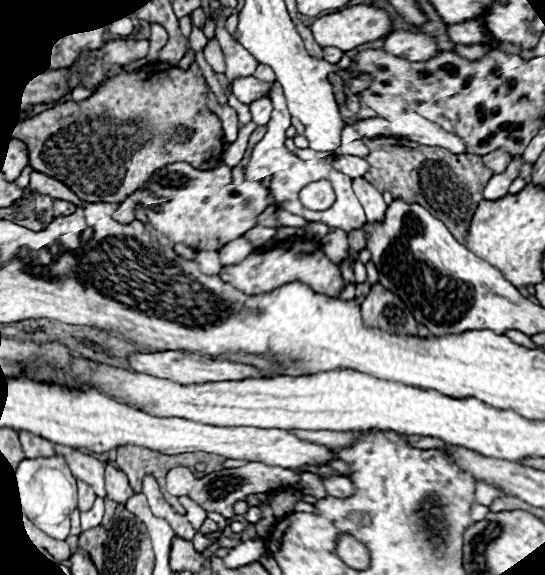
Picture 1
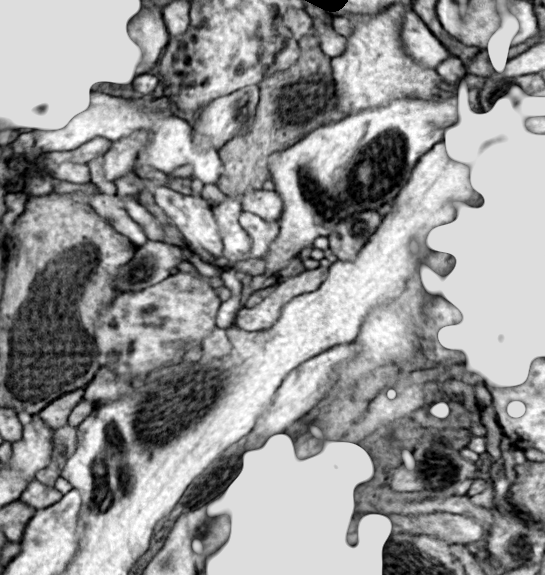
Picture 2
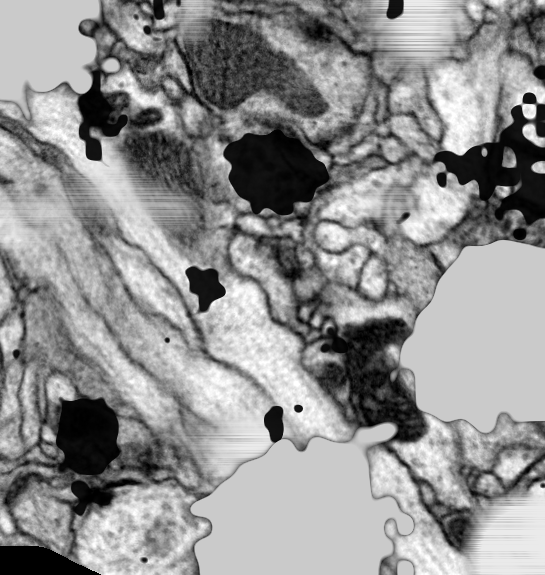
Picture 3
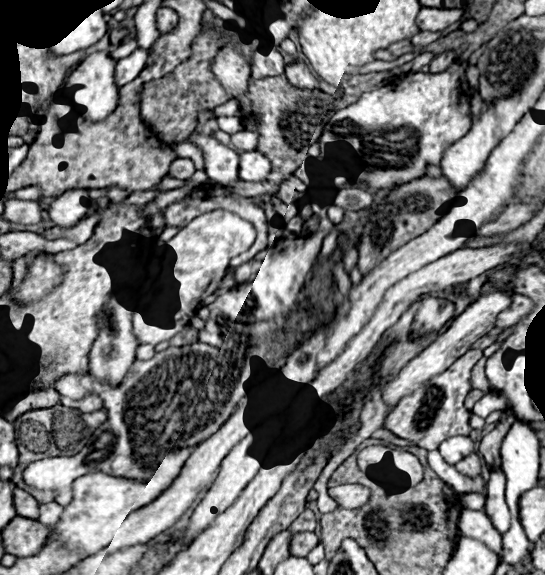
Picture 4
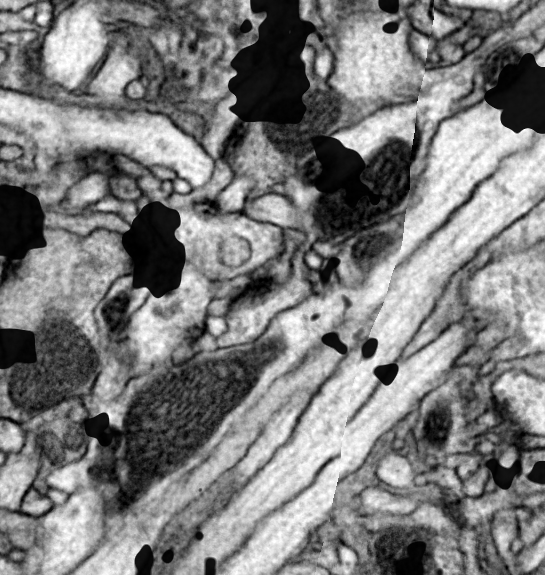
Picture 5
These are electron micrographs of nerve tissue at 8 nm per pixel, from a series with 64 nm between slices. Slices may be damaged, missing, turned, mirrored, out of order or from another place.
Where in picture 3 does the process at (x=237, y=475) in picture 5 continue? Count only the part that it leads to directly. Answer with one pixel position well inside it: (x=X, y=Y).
(x=149, y=289)

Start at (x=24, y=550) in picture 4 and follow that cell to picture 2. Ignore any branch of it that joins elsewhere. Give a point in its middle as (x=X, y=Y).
(x=11, y=520)

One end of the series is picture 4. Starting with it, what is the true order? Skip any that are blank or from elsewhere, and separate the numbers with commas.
4, 5, 1, 3, 2

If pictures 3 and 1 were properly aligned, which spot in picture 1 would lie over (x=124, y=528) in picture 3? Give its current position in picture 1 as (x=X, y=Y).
(x=316, y=561)

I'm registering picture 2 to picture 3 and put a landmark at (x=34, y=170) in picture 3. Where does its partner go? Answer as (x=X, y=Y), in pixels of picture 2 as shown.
(x=180, y=545)

